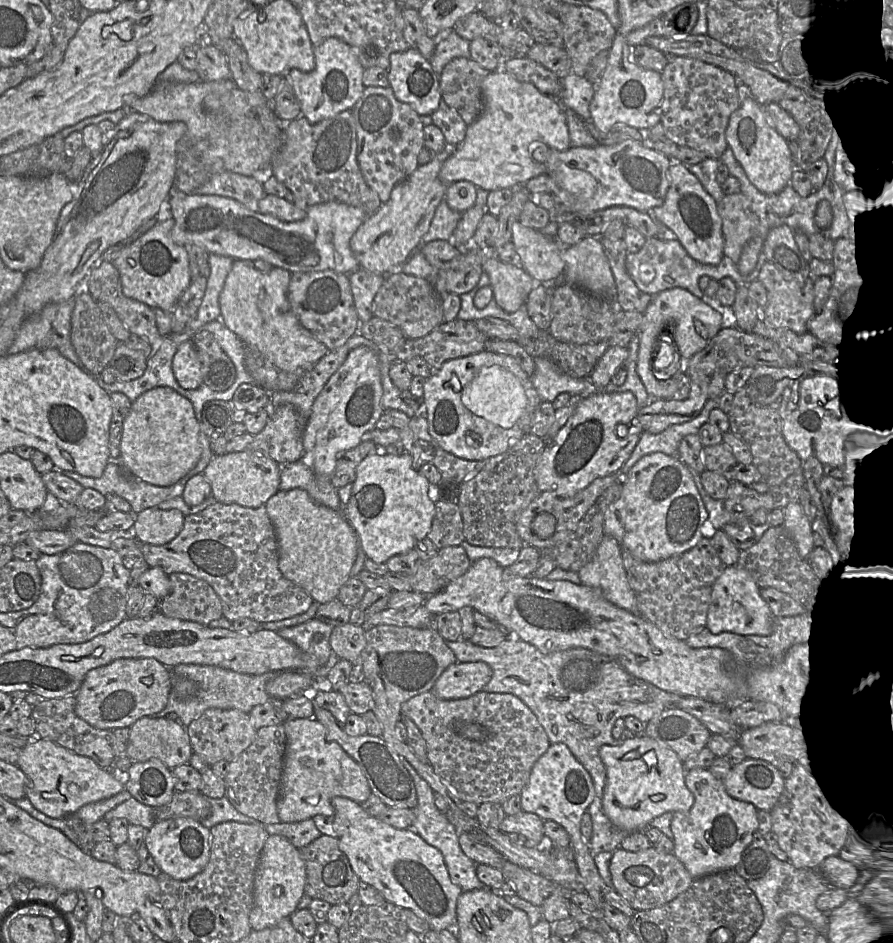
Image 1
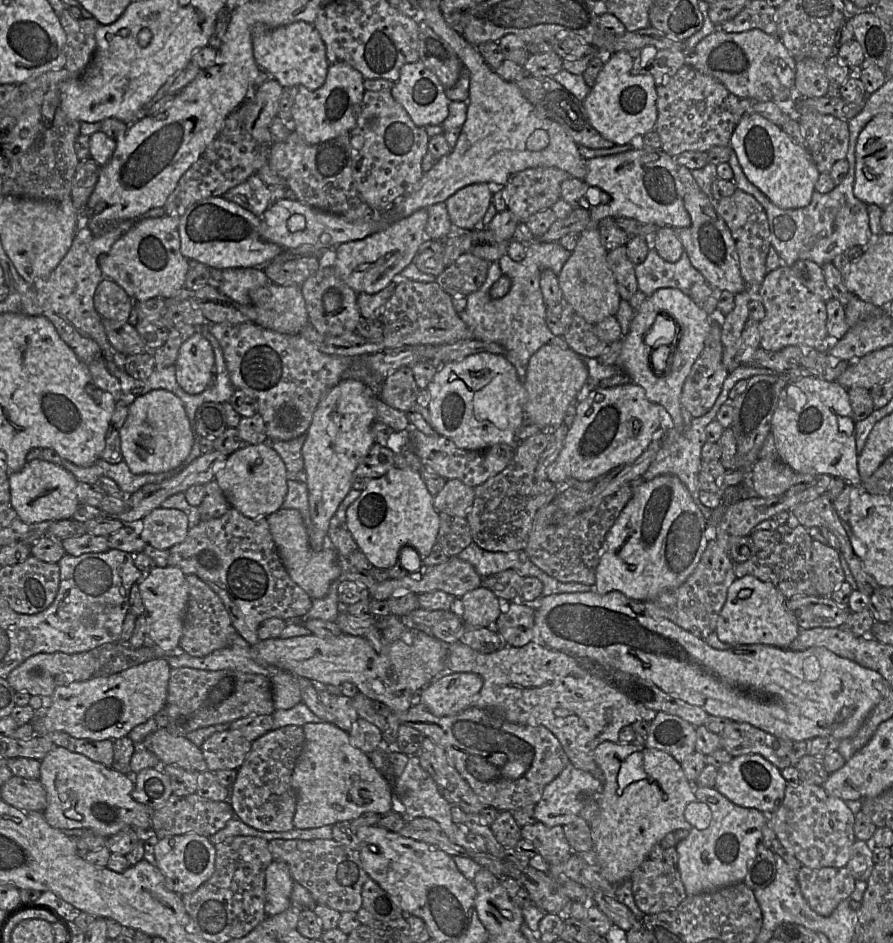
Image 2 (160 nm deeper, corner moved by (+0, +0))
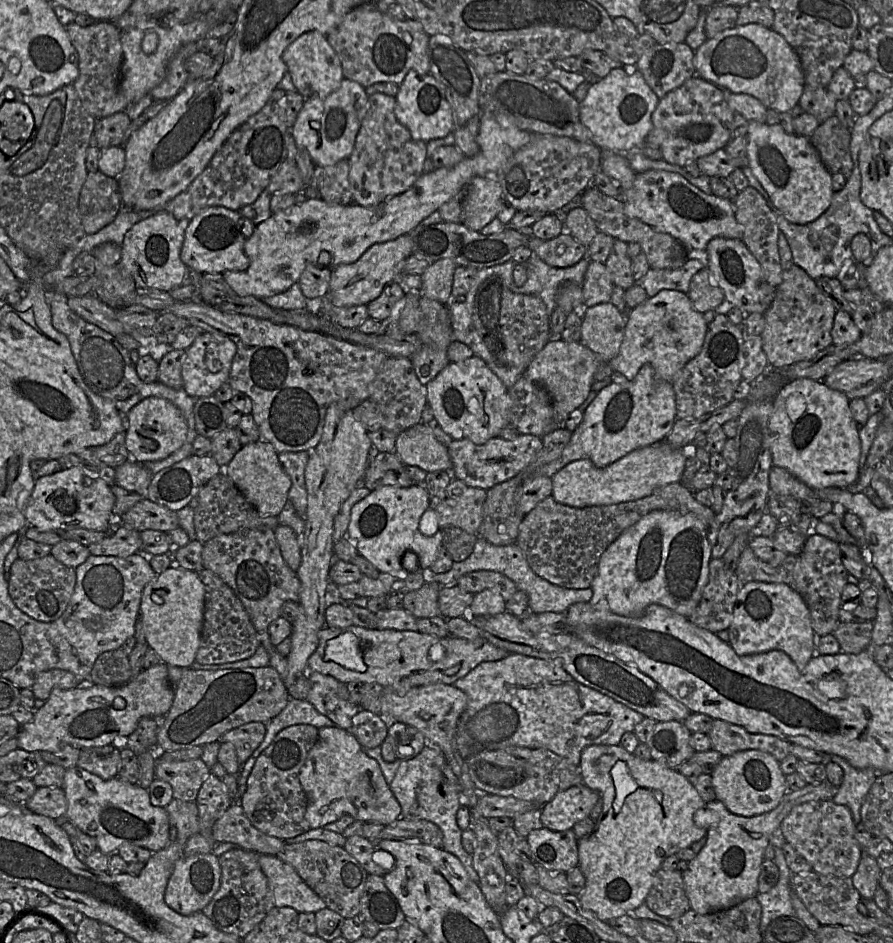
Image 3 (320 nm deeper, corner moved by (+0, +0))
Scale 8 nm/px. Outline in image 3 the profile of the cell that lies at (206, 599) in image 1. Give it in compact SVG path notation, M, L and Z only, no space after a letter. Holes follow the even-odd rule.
M213 571L197 572L205 587L204 622L200 646L196 654L199 664L223 664L253 656L261 646L256 629L240 599Z

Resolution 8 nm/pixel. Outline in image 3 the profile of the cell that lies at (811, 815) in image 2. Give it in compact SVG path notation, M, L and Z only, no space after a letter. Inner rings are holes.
M832 800L809 801L794 807L782 821L780 831L811 865L814 872L841 878L852 877L864 850L855 838L856 825L851 811Z

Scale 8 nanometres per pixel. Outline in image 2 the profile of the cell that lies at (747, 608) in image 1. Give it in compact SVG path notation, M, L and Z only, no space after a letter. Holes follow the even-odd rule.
M755 576L736 578L728 588L726 601L719 613L715 633L720 641L731 646L741 644L764 644L788 649L799 634L800 627L795 615L786 607L786 597L770 582L763 582Z

